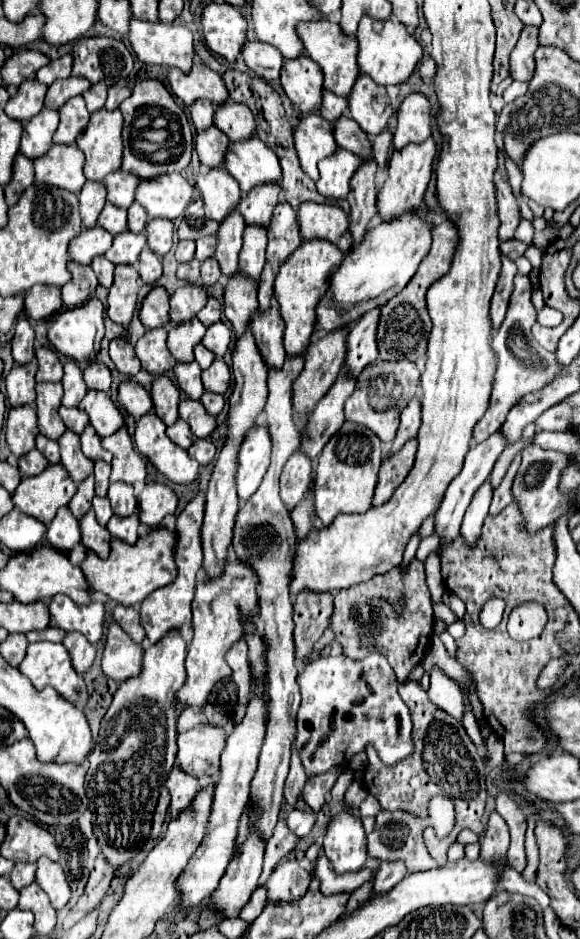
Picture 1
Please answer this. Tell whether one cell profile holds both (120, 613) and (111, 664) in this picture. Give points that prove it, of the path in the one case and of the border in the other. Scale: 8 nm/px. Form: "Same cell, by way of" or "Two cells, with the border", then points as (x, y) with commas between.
Two cells, with the border (115, 621), (121, 624), (121, 627), (135, 641), (144, 643)

